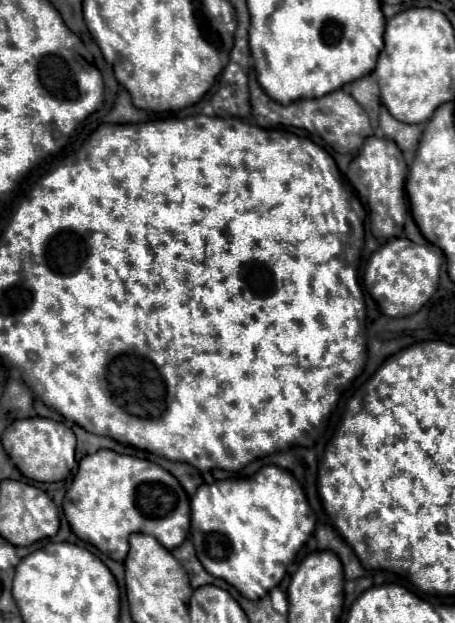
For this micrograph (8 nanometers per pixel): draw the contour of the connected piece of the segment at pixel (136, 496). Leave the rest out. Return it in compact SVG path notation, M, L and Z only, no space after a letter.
M99 449L79 461L79 471L63 499L65 517L73 533L107 553L115 561L125 561L131 533L149 533L163 547L179 547L191 525L189 495L181 483L157 463Z

